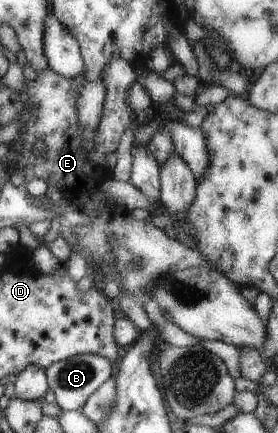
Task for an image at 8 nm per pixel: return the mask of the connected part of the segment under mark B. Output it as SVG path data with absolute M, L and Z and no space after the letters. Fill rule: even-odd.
M93 354L74 355L51 364L45 371L49 390L54 392L58 406L64 411L80 410L90 395L114 374L112 364L107 358Z

